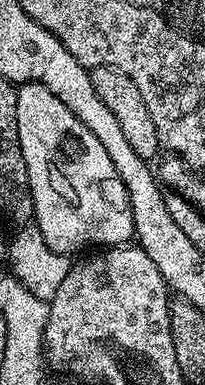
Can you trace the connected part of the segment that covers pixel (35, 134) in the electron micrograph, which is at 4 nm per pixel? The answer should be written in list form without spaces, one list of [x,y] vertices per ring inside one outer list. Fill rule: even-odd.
[[[24,82],[16,89],[17,96],[17,136],[23,163],[27,169],[27,179],[31,189],[31,199],[35,205],[34,225],[38,226],[45,244],[58,254],[74,255],[74,250],[91,248],[110,248],[130,243],[135,238],[135,225],[125,184],[109,160],[101,140],[49,92],[36,82]]]

